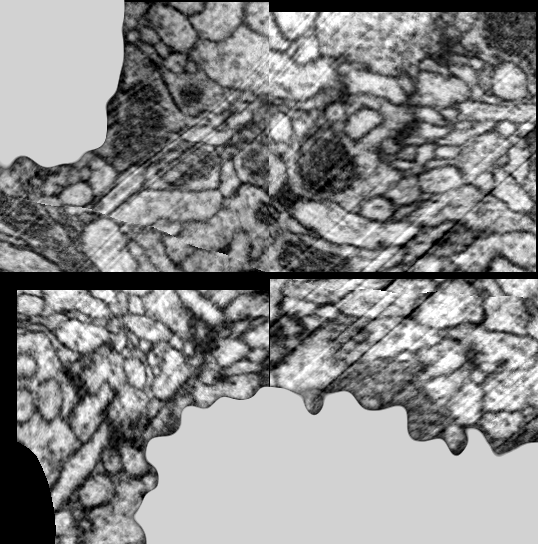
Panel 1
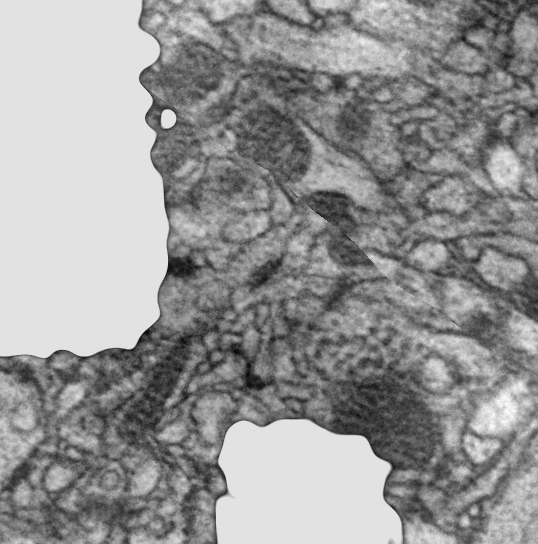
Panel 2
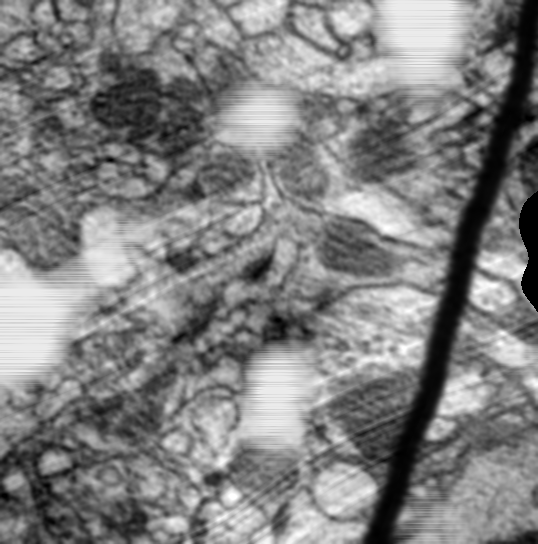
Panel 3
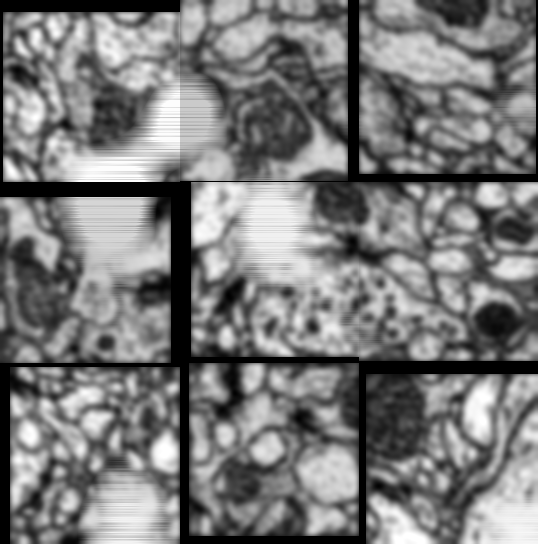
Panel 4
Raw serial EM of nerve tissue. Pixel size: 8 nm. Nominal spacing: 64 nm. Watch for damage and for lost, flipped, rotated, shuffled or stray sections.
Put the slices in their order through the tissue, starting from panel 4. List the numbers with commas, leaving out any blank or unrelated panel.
4, 2, 3, 1

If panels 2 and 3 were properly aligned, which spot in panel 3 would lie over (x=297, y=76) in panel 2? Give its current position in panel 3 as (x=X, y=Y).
(x=322, y=101)

